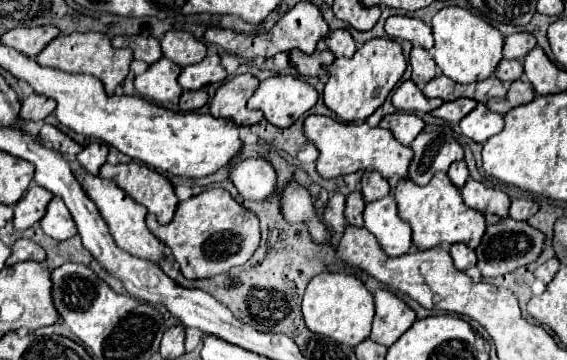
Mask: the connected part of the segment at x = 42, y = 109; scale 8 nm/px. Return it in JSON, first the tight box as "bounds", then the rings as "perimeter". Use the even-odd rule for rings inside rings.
{"bounds":[21,93,56,120],"perimeter":[[[32,93],[23,99],[21,116],[25,120],[45,120],[49,114],[55,112],[56,102],[43,95]]]}

